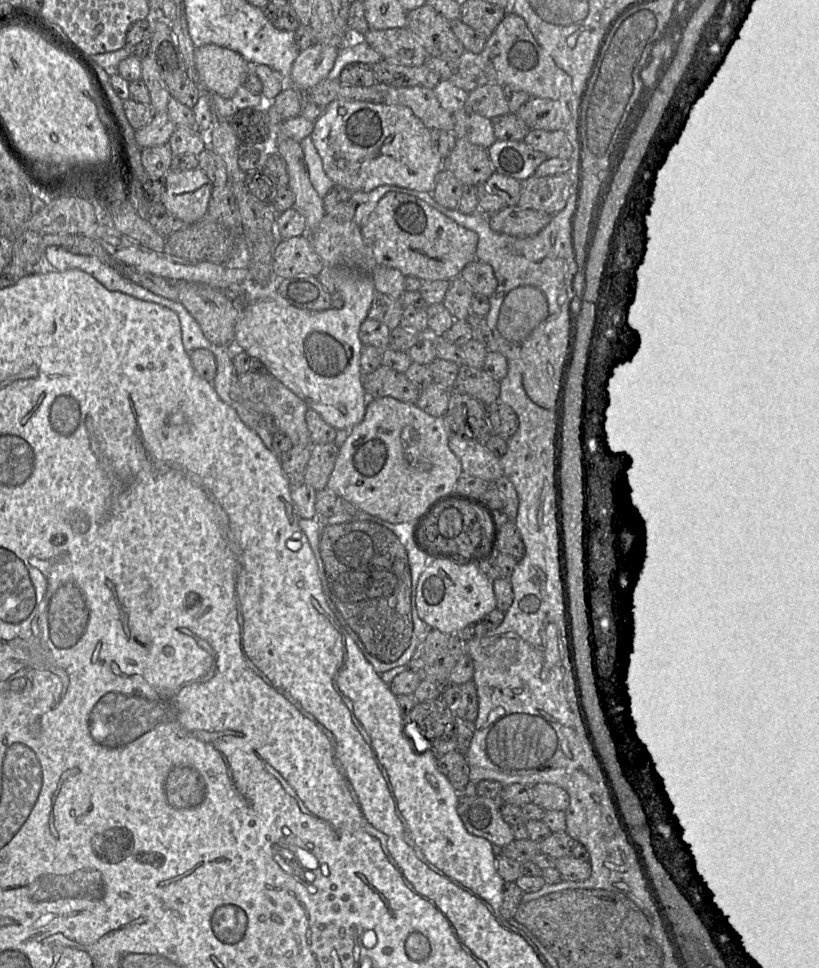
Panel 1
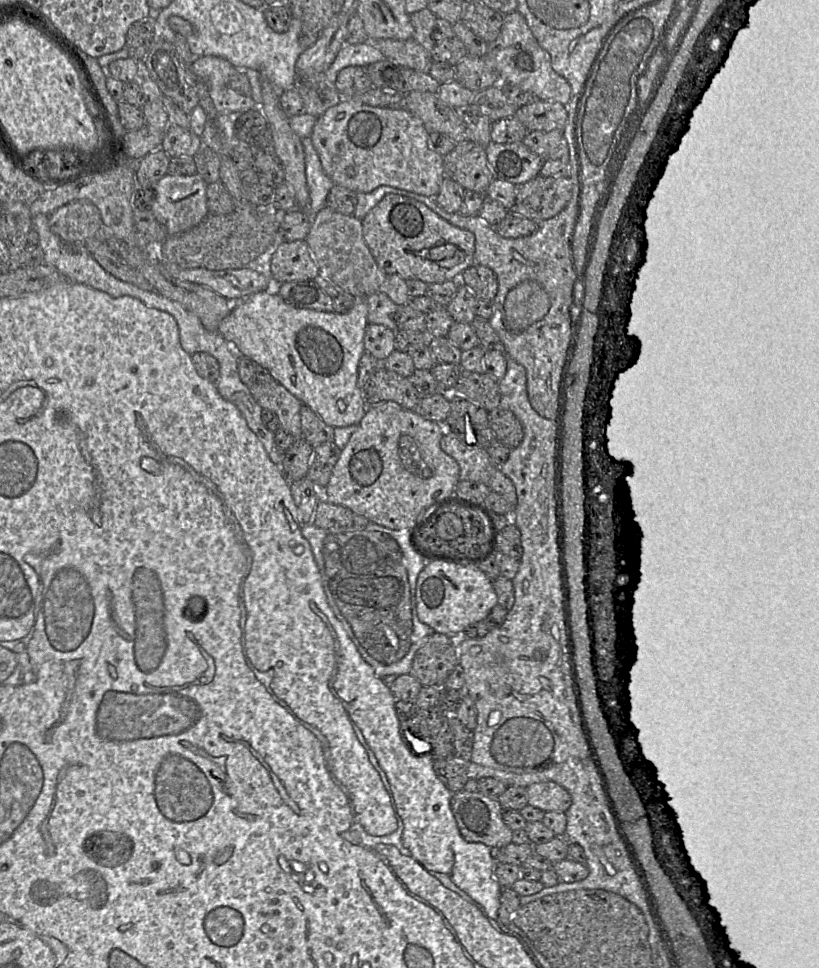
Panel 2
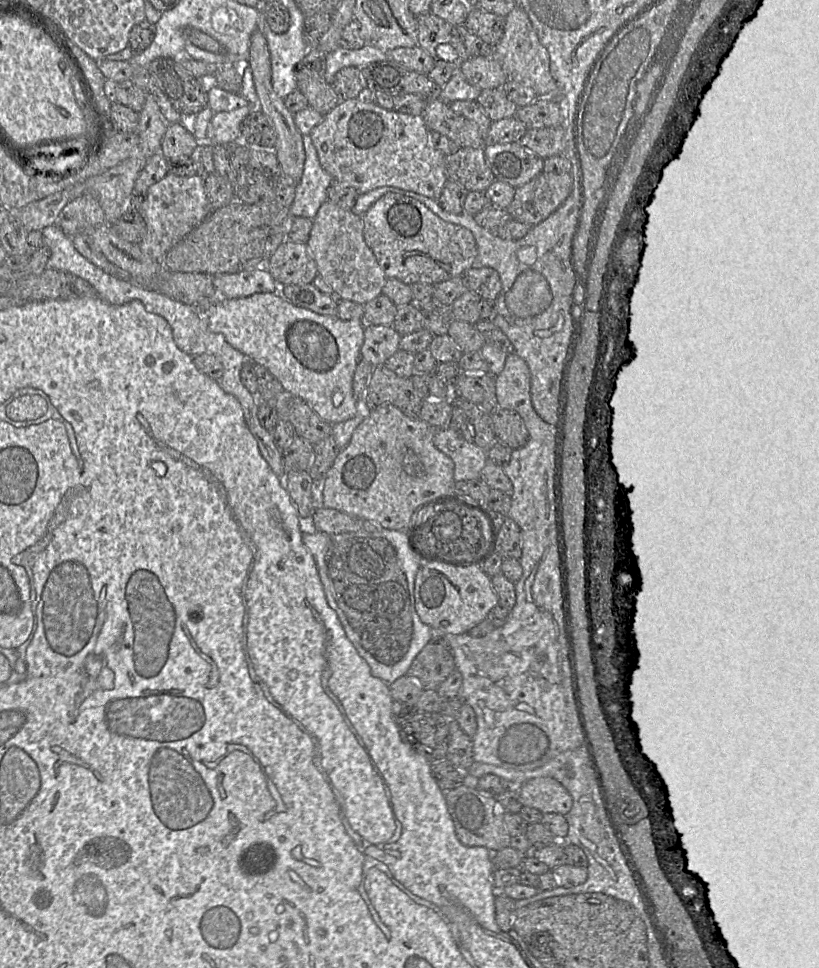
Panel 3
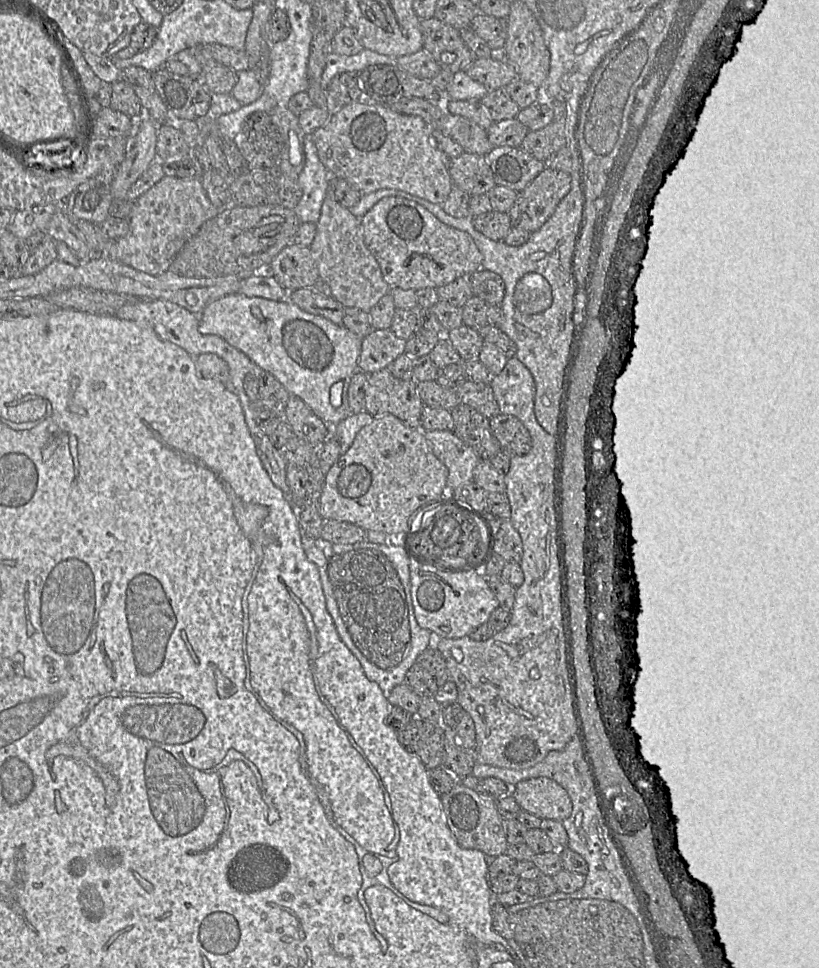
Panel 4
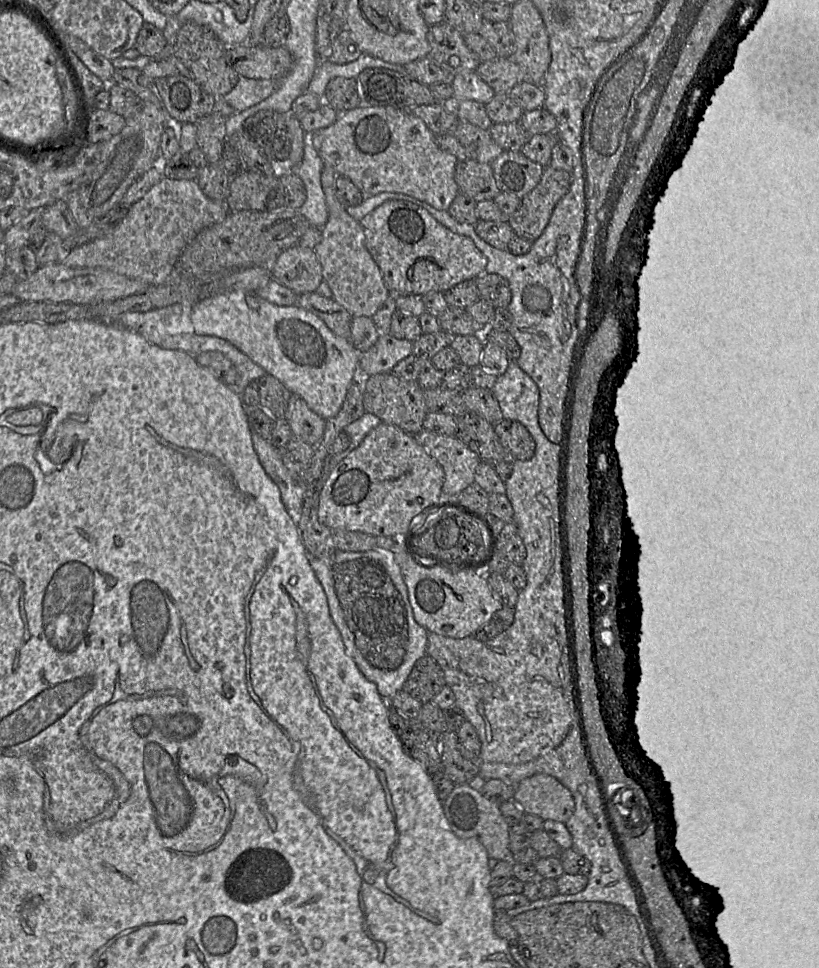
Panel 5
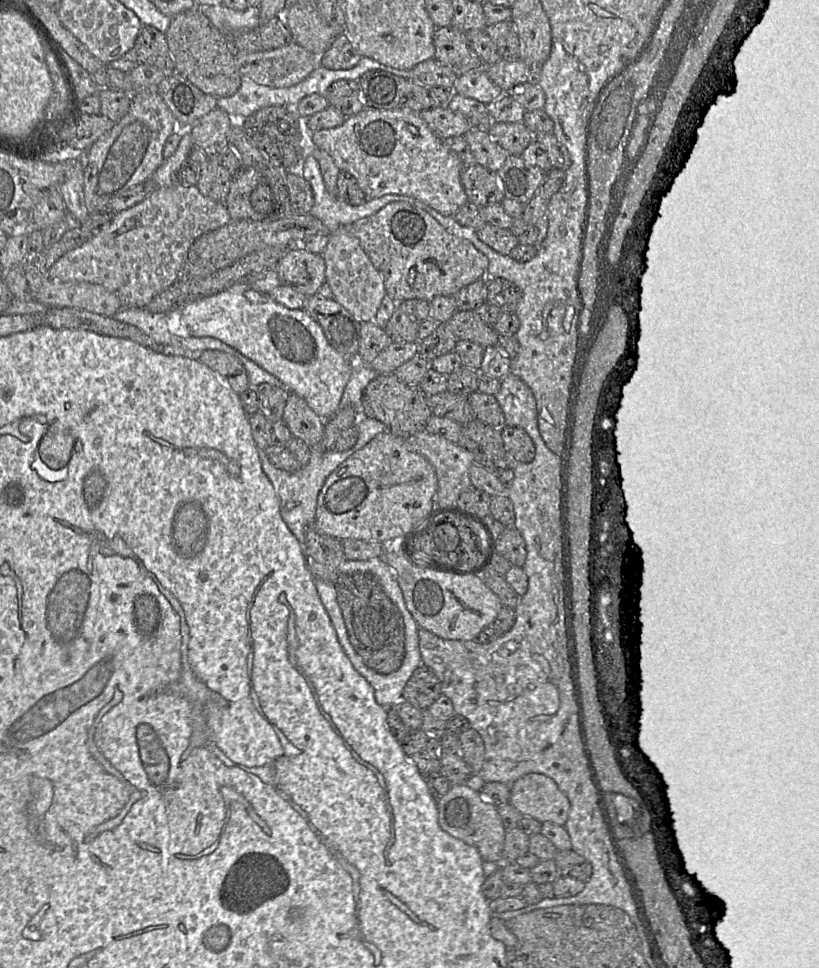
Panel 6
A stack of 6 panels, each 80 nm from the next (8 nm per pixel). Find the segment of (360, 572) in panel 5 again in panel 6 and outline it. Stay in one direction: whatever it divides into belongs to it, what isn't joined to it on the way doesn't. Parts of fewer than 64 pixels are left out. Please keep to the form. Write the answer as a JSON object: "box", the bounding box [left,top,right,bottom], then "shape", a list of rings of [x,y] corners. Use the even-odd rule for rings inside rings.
{"box":[334,572,404,675],"shape":[[[368,572],[340,574],[334,582],[337,602],[342,611],[346,630],[352,646],[365,665],[378,674],[388,675],[399,670],[404,662],[404,622],[398,604],[383,590],[377,577]]]}

